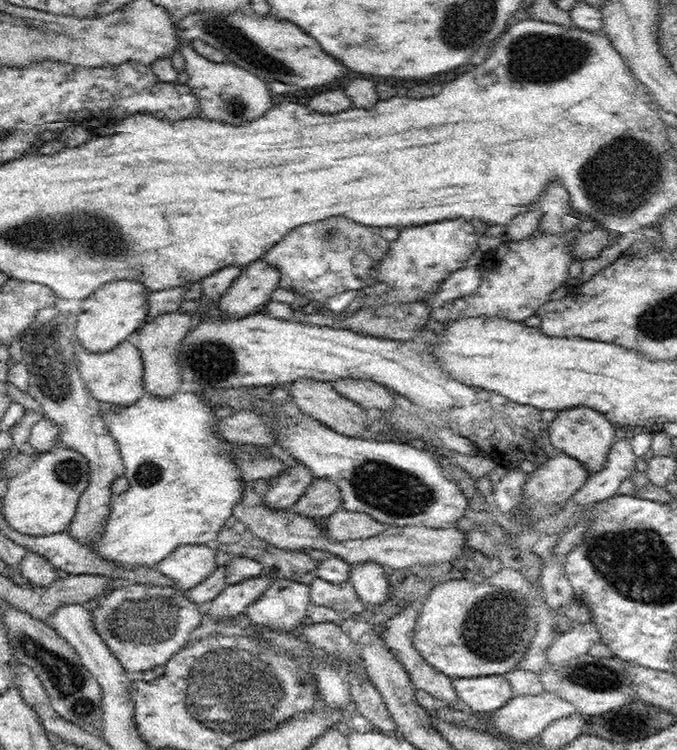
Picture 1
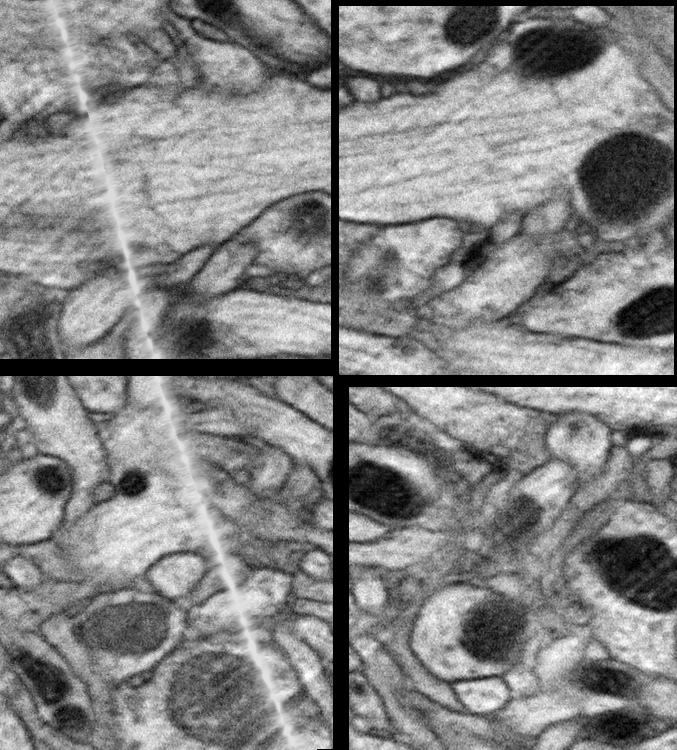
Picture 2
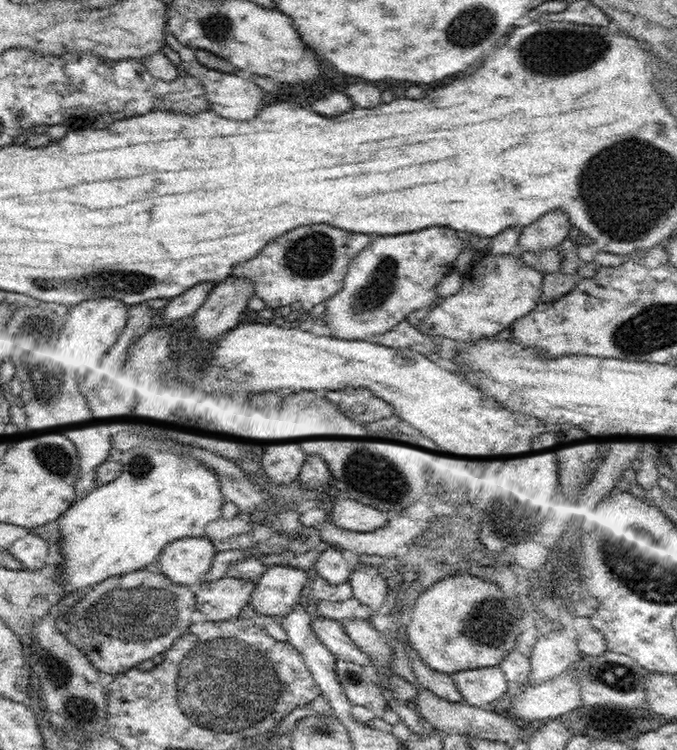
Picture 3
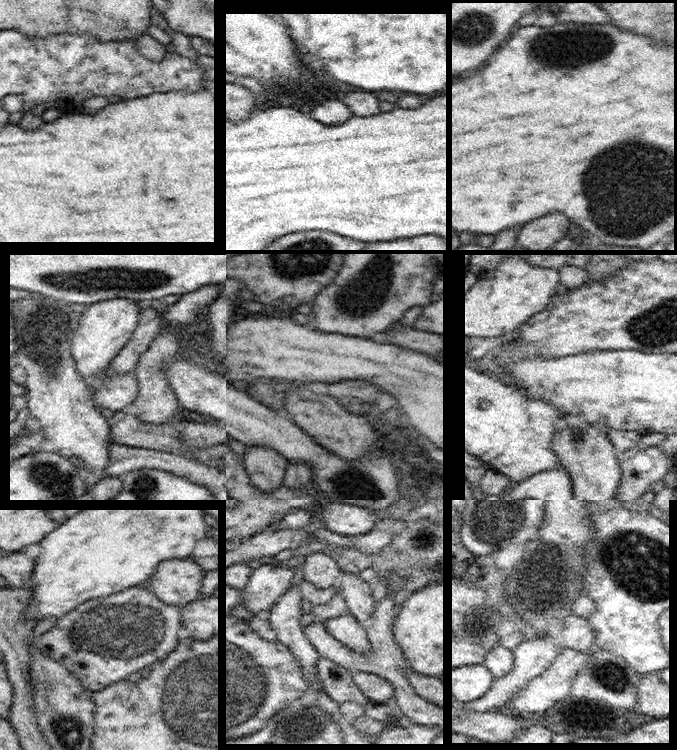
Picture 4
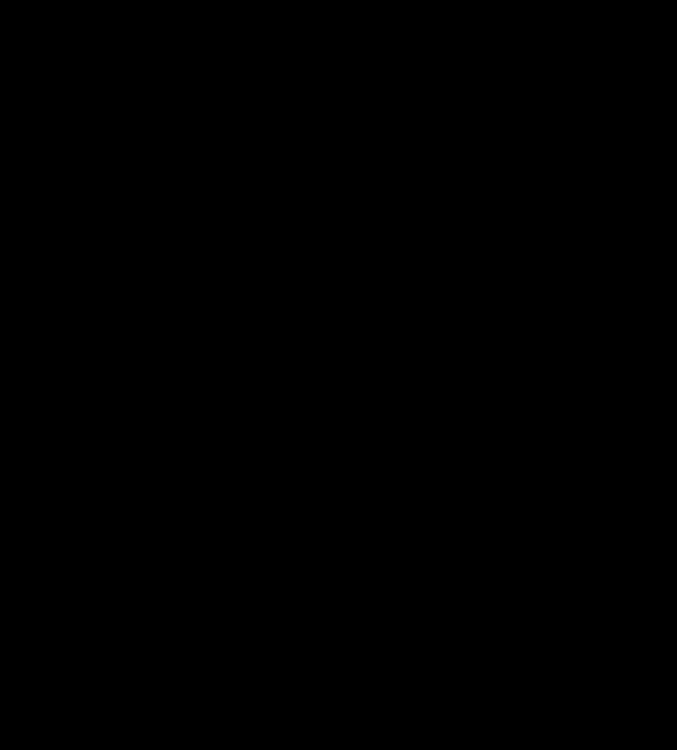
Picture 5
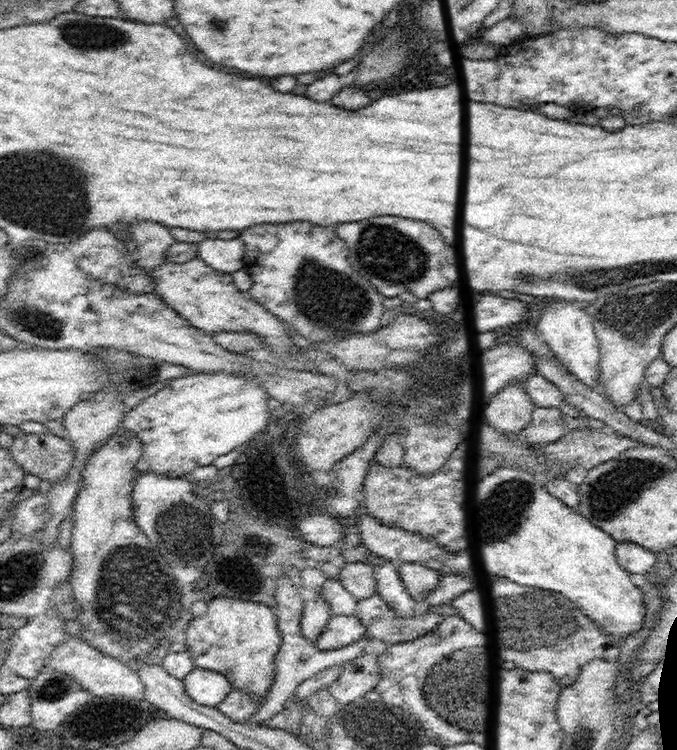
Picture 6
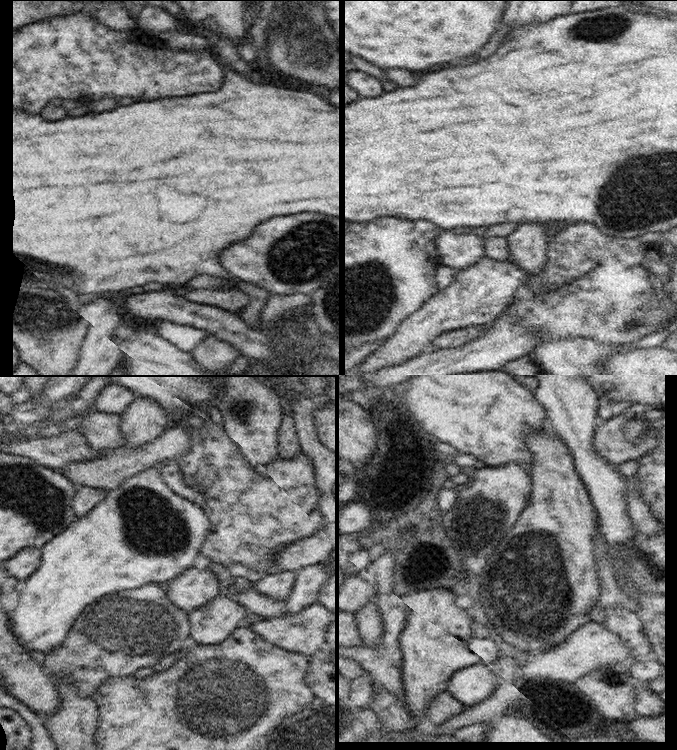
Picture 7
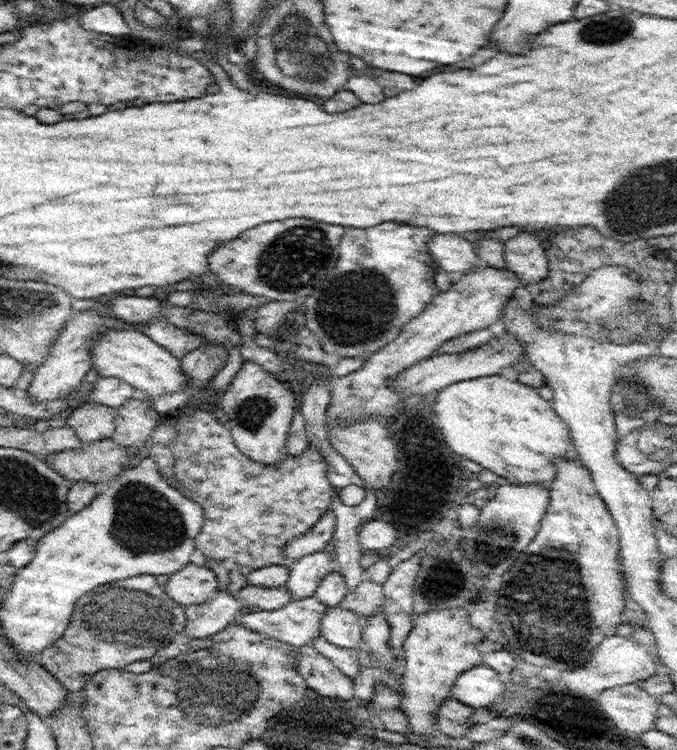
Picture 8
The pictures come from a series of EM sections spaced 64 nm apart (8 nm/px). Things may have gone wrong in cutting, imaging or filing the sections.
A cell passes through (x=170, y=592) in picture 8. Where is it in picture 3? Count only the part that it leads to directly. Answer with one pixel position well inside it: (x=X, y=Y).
(x=187, y=562)

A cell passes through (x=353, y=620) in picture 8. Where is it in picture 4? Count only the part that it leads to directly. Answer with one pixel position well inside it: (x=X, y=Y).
(x=347, y=629)

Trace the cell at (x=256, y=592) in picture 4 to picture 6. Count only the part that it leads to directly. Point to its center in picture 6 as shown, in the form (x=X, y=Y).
(x=420, y=581)

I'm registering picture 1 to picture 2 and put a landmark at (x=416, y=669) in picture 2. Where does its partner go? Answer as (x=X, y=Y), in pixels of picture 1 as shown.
(x=418, y=666)

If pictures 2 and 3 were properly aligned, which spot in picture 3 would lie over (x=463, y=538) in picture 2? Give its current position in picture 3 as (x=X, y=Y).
(x=461, y=526)

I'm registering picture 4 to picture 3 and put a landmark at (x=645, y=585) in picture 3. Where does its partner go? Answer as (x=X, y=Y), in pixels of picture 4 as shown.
(x=632, y=584)

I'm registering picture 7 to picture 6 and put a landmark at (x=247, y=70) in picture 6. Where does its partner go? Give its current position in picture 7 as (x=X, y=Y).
(x=441, y=66)

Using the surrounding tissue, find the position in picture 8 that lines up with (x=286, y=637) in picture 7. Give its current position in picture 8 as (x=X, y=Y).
(x=283, y=629)

